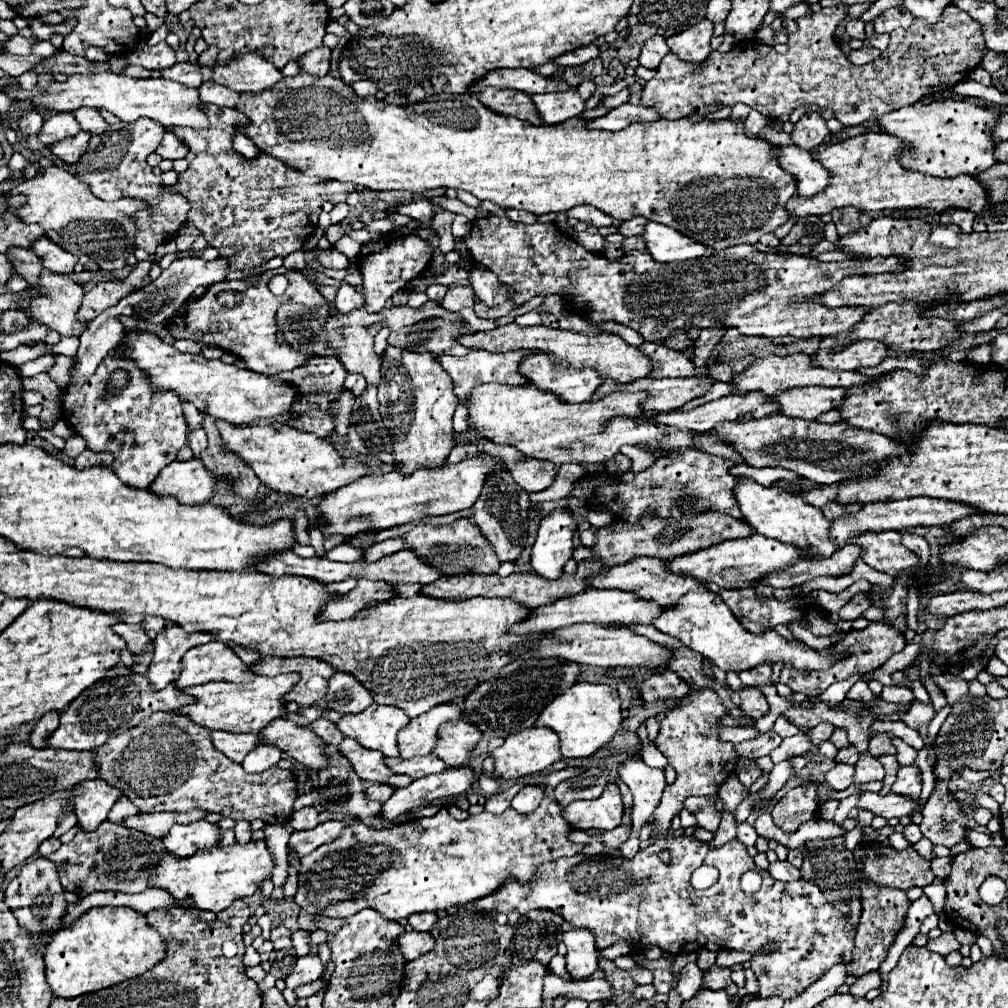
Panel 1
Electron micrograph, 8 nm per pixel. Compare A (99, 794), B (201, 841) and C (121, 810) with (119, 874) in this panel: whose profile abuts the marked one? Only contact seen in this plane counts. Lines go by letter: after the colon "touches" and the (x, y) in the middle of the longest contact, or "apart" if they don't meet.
A: touches (93, 829)
B: touches (163, 846)
C: touches (113, 821)

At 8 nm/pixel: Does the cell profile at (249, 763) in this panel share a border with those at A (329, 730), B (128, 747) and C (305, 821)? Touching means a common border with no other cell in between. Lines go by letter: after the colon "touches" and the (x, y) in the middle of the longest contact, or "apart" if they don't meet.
A: apart
B: touches (255, 773)
C: apart

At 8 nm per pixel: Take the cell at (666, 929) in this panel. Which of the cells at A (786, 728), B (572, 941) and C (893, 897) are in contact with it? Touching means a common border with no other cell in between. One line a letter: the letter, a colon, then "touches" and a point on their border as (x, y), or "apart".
A: apart
B: touches (591, 932)
C: touches (853, 945)

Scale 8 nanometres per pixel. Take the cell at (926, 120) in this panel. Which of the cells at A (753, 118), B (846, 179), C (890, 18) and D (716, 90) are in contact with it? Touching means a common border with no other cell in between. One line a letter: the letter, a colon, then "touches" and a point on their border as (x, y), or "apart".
A: apart
B: touches (919, 171)
C: apart
D: touches (896, 108)

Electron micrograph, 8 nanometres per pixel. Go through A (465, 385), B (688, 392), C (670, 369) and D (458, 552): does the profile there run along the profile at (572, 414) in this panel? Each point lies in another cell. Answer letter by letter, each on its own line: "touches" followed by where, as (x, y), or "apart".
A: touches (493, 382)
B: touches (626, 390)
C: apart
D: apart

